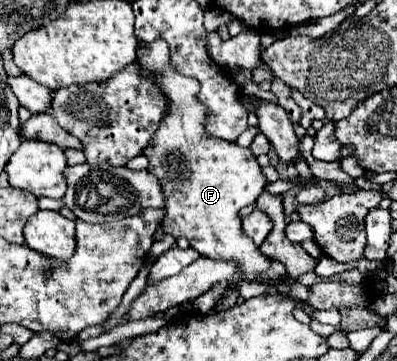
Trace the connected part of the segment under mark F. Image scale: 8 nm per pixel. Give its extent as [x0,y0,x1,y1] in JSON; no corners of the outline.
[137,41,285,285]

